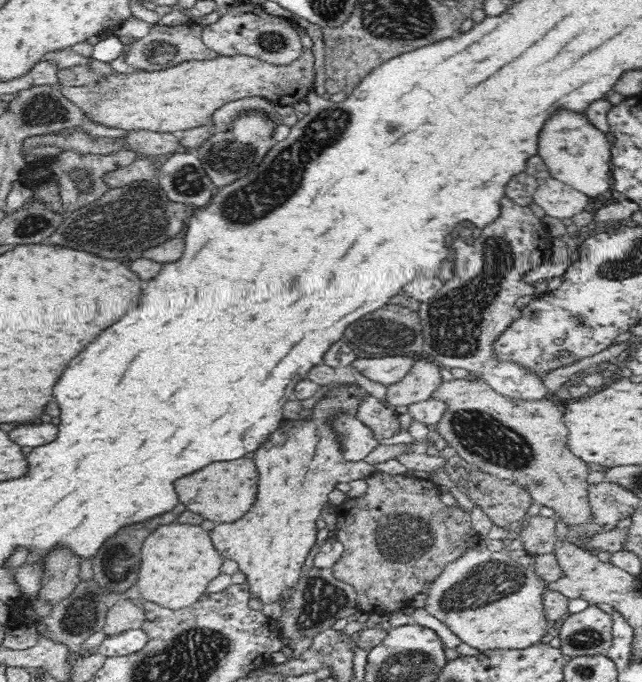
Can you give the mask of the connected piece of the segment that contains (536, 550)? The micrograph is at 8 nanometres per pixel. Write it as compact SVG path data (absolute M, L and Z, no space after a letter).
M540 515L528 517L528 526L519 533L523 549L534 556L552 553L557 539L554 527L555 518Z

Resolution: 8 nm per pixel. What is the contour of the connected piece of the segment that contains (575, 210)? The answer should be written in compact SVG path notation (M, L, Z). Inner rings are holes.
M555 179L540 181L534 196L535 203L544 209L546 215L561 221L585 215L588 199L578 190Z

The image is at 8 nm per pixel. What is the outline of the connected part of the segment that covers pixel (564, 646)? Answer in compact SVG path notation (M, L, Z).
M589 605L583 611L567 616L560 630L556 633L561 640L560 649L567 659L576 656L604 655L613 642L614 617L609 609L597 605Z

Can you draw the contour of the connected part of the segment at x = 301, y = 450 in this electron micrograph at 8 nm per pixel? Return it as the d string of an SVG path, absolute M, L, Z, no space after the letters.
M340 387L330 392L328 396L316 404L314 417L310 421L290 421L282 420L280 428L276 432L270 432L258 448L254 450L254 464L258 468L258 486L256 486L256 498L252 508L244 518L240 518L234 524L218 524L210 532L214 544L222 552L224 558L230 558L238 563L239 570L246 574L247 582L250 583L252 598L258 598L262 602L270 603L286 596L291 586L297 582L301 576L300 568L304 565L304 560L310 552L310 548L316 542L316 520L321 518L321 511L327 505L328 494L336 488L340 482L350 482L351 480L362 480L376 471L370 462L352 463L344 459L339 449L334 435L325 425L325 418L331 413L334 407L350 407L350 412L356 411L357 398L355 396L362 390L356 387Z

